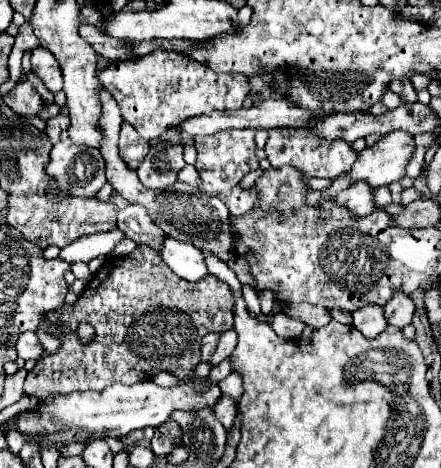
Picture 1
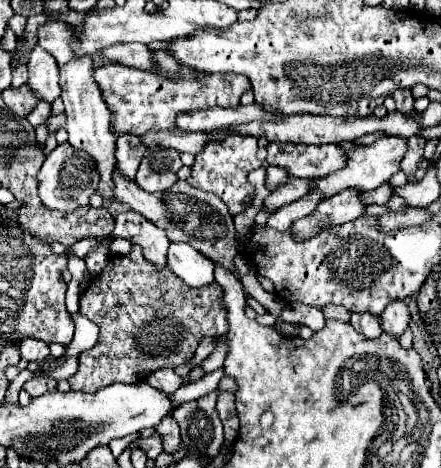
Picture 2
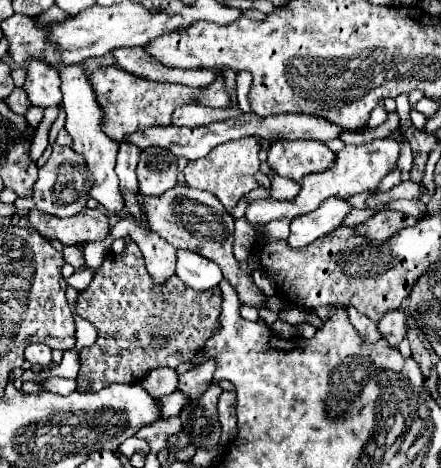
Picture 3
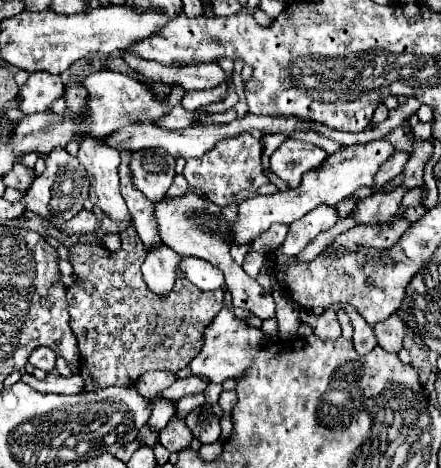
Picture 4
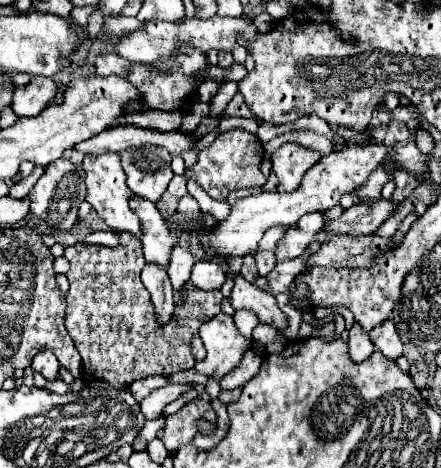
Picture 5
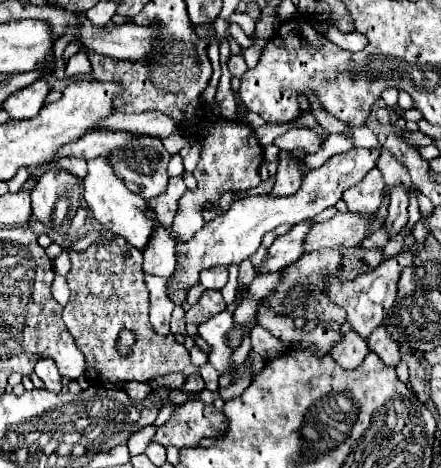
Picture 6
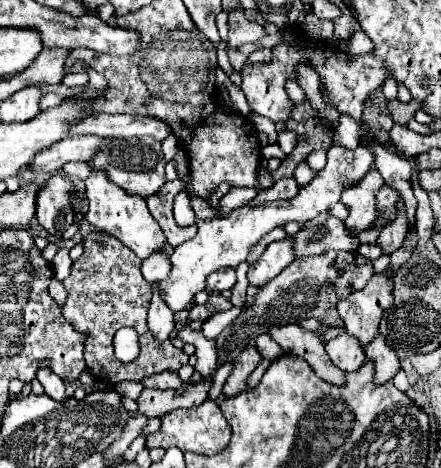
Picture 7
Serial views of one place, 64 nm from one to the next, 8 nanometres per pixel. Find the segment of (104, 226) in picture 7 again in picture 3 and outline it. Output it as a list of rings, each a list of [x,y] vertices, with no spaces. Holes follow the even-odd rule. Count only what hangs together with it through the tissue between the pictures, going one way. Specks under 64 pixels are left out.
[[[60,64],[58,72],[62,80],[60,88],[64,94],[62,106],[66,110],[66,130],[72,136],[72,148],[86,158],[88,168],[94,174],[94,186],[90,190],[90,196],[96,198],[108,212],[118,214],[124,206],[124,198],[120,196],[120,188],[118,188],[118,176],[114,172],[118,142],[104,134],[104,128],[102,128],[104,112],[96,100],[96,94],[92,92],[92,84],[90,84],[90,78],[86,76],[84,66],[82,64],[70,64],[70,66]]]

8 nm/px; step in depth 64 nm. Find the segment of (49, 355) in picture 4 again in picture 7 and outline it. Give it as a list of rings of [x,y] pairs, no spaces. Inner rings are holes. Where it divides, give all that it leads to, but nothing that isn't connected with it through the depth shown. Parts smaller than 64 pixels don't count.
[[[44,366],[44,368],[40,368],[38,372],[36,372],[36,378],[42,382],[42,386],[44,386],[44,392],[48,394],[48,396],[52,396],[54,400],[66,400],[68,396],[66,396],[66,386],[64,386],[64,380],[60,378],[60,376],[56,376],[54,372],[52,372],[52,368],[48,368],[48,366]]]

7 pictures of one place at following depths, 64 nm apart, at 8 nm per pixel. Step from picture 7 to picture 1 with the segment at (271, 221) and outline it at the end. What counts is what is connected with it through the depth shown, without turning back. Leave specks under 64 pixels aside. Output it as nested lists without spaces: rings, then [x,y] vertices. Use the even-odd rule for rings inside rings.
[[[390,132],[388,136],[382,136],[376,144],[364,148],[358,154],[358,160],[354,162],[354,166],[348,174],[352,176],[354,182],[366,180],[372,188],[380,188],[380,186],[388,186],[392,182],[400,182],[406,176],[406,166],[408,166],[414,150],[416,150],[414,148],[414,136],[408,136],[408,132]]]

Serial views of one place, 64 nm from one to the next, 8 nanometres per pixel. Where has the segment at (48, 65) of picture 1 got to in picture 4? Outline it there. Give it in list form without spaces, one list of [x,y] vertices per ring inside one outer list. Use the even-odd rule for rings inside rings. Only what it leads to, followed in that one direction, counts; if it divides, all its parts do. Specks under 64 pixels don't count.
[[[30,72],[28,82],[20,88],[20,96],[22,96],[20,110],[24,114],[44,112],[58,98],[64,96],[62,76],[50,72]]]

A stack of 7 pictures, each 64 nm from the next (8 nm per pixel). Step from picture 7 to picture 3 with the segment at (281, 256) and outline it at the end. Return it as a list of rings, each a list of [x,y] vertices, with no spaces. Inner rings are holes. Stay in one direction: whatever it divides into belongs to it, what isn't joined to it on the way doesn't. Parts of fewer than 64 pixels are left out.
[[[328,198],[324,200],[316,210],[298,216],[290,224],[290,236],[288,244],[292,248],[304,248],[322,234],[328,234],[342,226],[344,218],[352,212],[352,206],[348,198]]]

